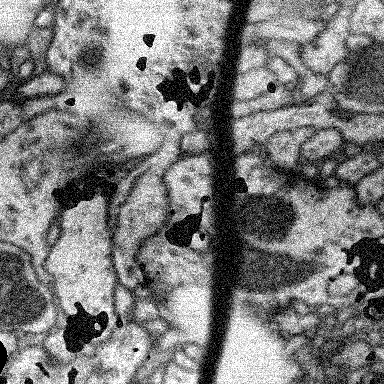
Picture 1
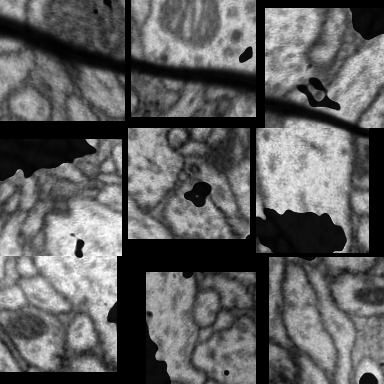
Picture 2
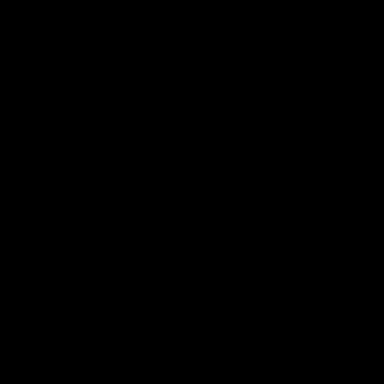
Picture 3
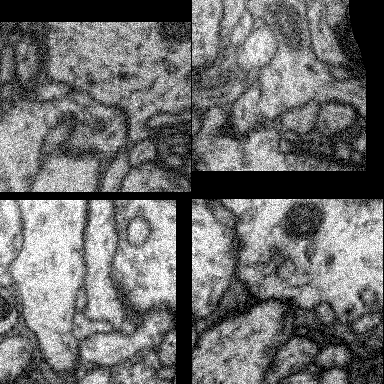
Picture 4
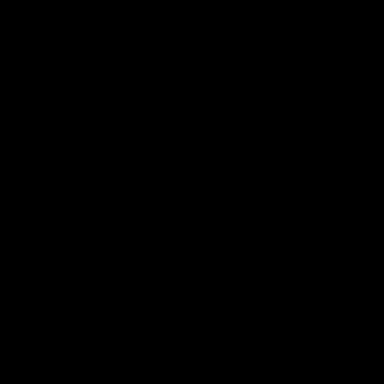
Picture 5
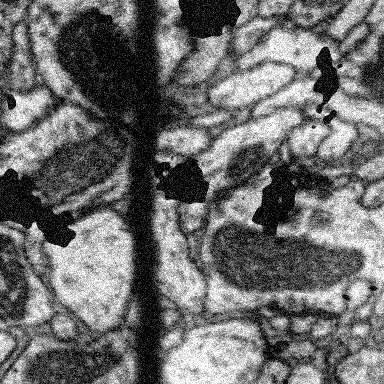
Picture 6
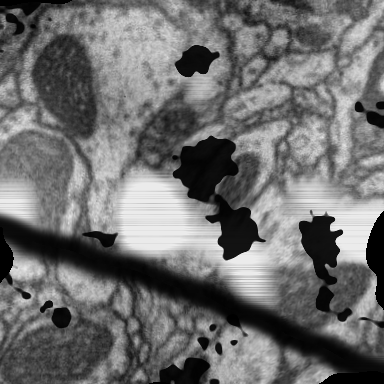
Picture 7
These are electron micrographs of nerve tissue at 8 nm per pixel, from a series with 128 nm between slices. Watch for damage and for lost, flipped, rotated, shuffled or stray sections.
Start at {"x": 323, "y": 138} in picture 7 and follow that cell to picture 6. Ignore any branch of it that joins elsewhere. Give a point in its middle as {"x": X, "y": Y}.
{"x": 305, "y": 140}

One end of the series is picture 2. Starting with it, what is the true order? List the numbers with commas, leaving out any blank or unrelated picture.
2, 4, 1, 6, 7

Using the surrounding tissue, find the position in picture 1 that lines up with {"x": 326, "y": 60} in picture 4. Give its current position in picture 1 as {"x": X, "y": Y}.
{"x": 336, "y": 91}

